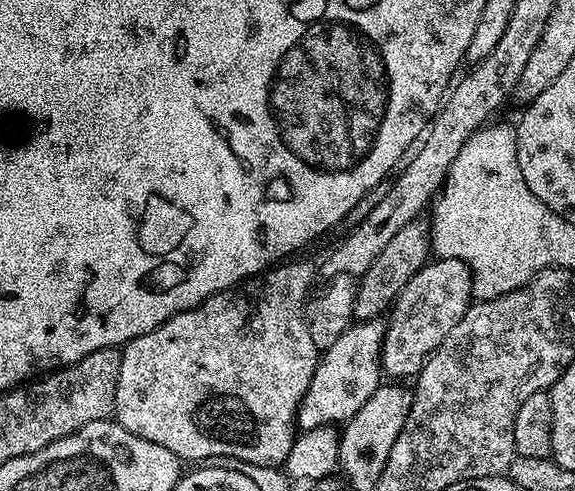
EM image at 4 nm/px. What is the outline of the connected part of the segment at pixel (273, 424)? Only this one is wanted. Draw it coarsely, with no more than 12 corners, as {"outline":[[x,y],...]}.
{"outline":[[282,261],[121,350],[127,432],[284,467],[319,351]]}

